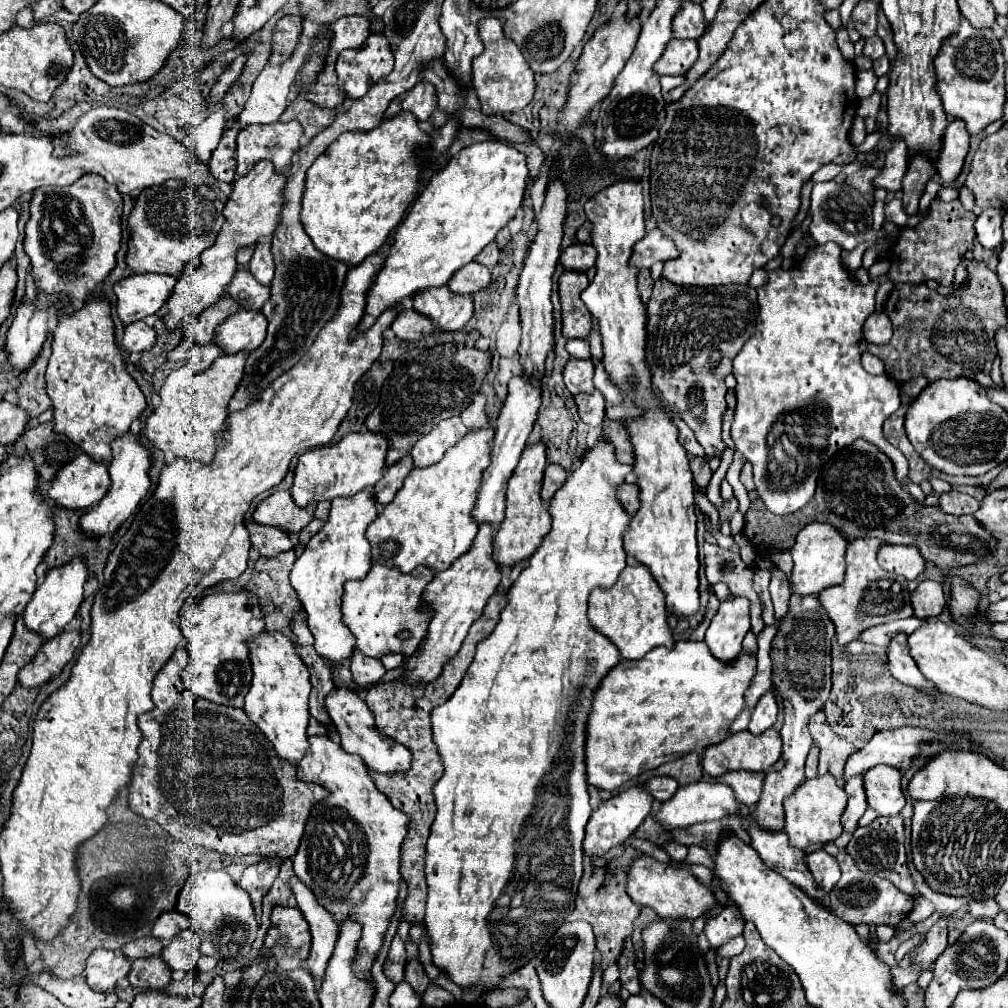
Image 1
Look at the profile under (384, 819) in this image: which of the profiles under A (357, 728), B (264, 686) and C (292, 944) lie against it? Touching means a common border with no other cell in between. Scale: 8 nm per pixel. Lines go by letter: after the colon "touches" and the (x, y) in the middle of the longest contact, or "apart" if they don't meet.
A: touches (355, 753)
B: touches (306, 750)
C: touches (309, 931)

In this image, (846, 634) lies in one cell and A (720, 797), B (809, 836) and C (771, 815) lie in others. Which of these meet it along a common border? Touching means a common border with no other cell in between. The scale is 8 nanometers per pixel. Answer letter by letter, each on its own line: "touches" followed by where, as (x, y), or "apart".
A: apart
B: apart
C: touches (828, 615)

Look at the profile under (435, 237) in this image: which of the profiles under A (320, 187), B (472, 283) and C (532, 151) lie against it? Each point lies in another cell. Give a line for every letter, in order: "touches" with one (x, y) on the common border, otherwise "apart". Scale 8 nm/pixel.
A: touches (408, 209)
B: touches (458, 270)
C: touches (526, 161)

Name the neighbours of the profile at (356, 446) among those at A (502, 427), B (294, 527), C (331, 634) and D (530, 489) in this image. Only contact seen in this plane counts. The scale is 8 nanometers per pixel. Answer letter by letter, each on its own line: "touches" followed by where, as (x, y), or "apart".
A: apart
B: touches (298, 505)
C: touches (347, 496)
D: apart

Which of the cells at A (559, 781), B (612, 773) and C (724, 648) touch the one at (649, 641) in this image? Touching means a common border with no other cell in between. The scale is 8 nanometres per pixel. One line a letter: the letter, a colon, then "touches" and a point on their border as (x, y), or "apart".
A: touches (588, 614)
B: touches (649, 651)
C: apart

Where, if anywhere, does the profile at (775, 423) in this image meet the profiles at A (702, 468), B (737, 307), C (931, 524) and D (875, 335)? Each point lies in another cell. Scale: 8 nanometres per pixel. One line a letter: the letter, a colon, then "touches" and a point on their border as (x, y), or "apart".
A: apart
B: touches (752, 334)
C: touches (823, 469)
D: touches (864, 324)

